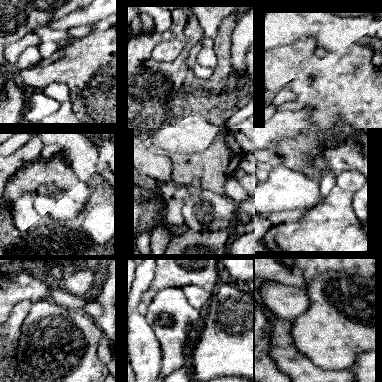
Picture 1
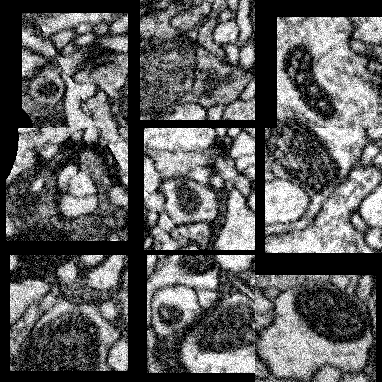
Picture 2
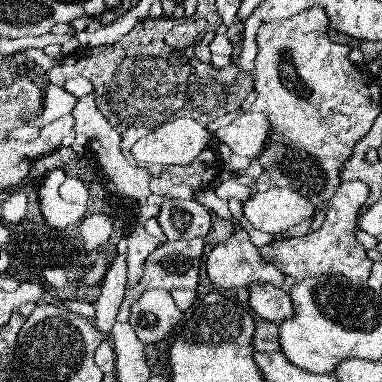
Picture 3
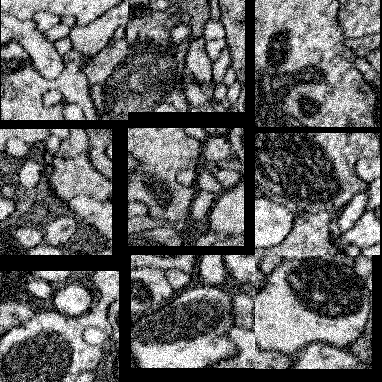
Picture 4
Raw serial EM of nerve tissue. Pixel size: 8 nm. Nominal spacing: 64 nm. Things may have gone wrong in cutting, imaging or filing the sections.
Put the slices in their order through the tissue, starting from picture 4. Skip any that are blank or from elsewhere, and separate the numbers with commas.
4, 2, 3, 1

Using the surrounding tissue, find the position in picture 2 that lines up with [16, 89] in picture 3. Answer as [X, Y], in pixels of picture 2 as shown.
[44, 110]

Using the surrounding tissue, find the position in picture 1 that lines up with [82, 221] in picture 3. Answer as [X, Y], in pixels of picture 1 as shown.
[82, 217]

